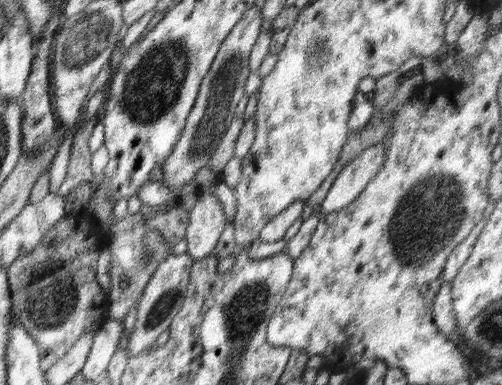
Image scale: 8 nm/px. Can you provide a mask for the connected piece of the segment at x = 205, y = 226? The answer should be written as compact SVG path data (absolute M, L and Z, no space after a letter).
M199 193L197 203L189 212L189 225L185 230L186 252L195 261L210 256L226 222L218 198L212 193Z

